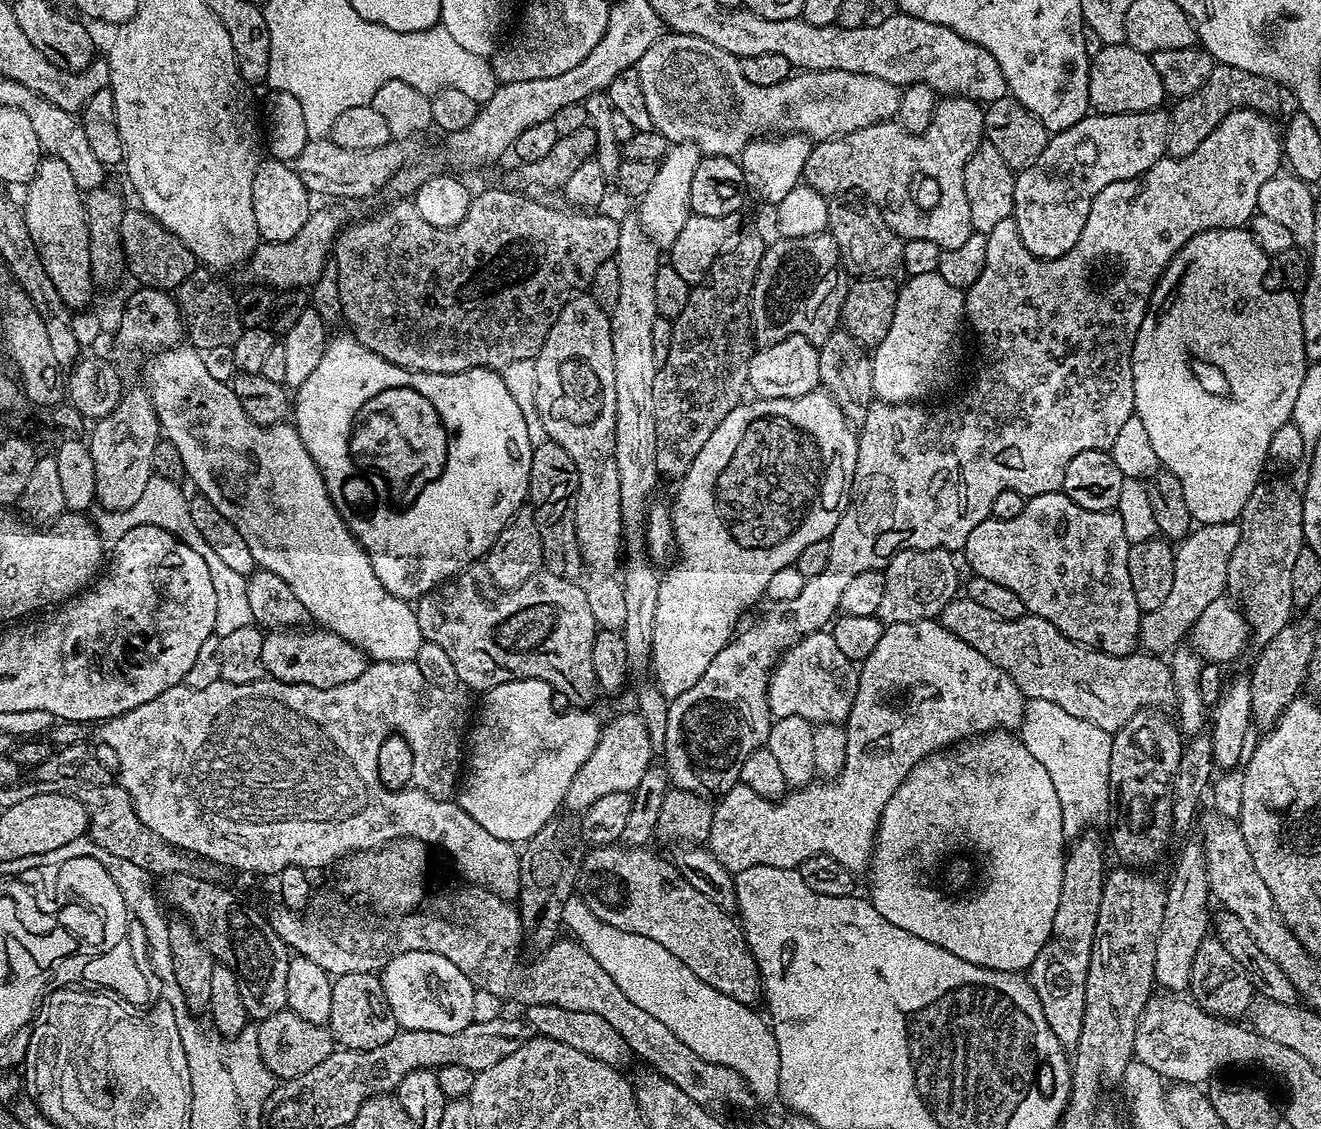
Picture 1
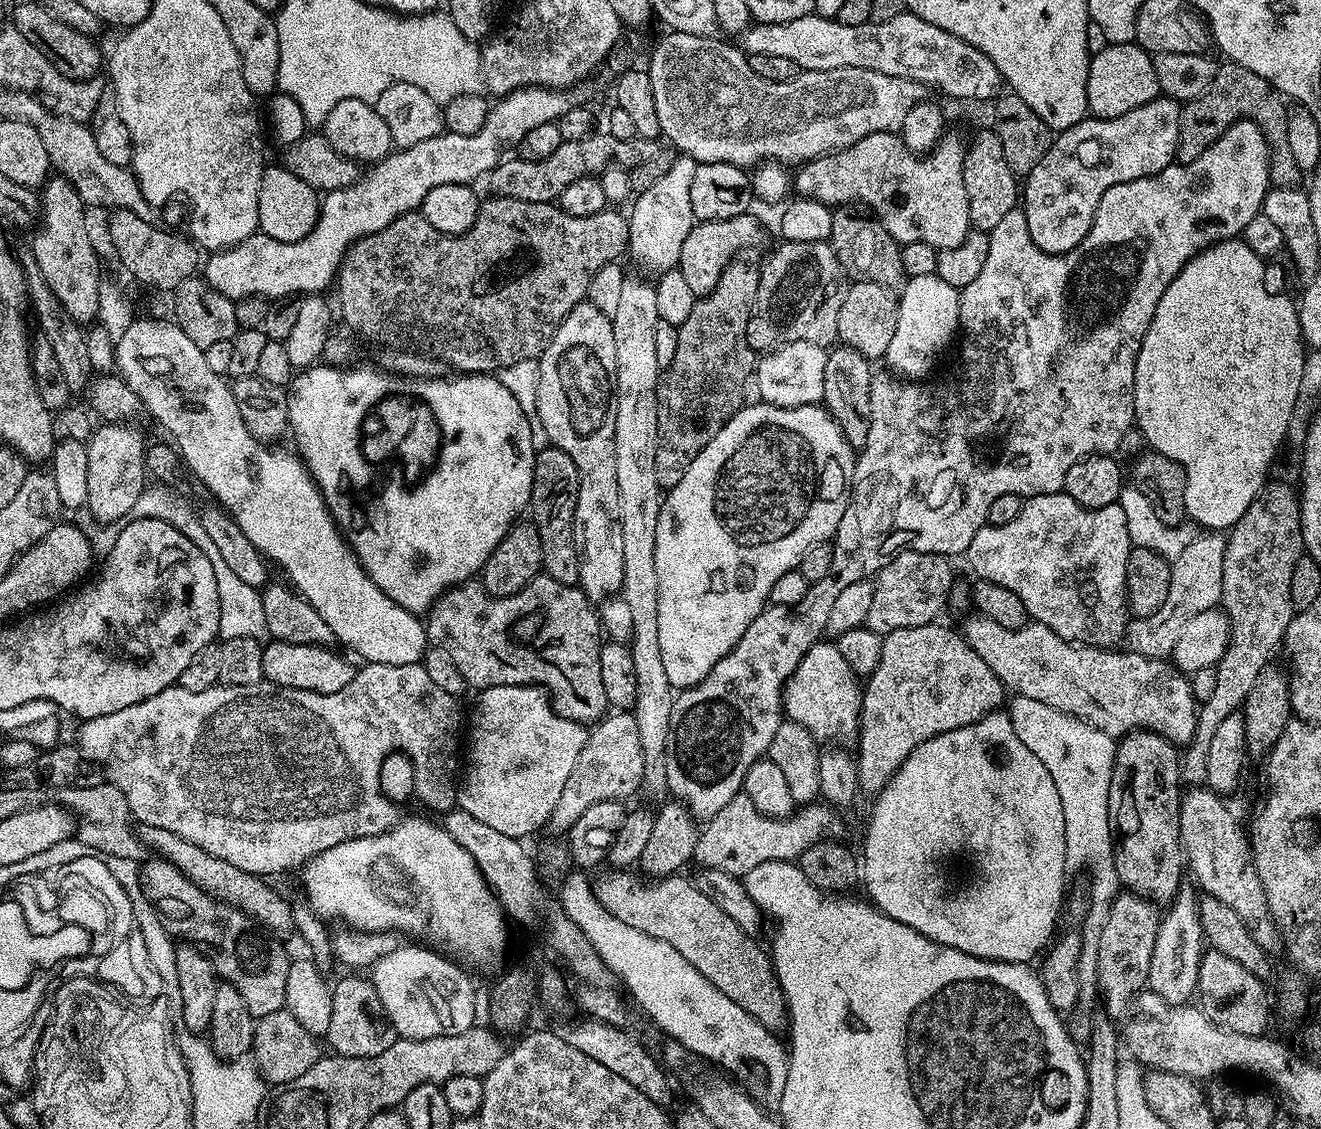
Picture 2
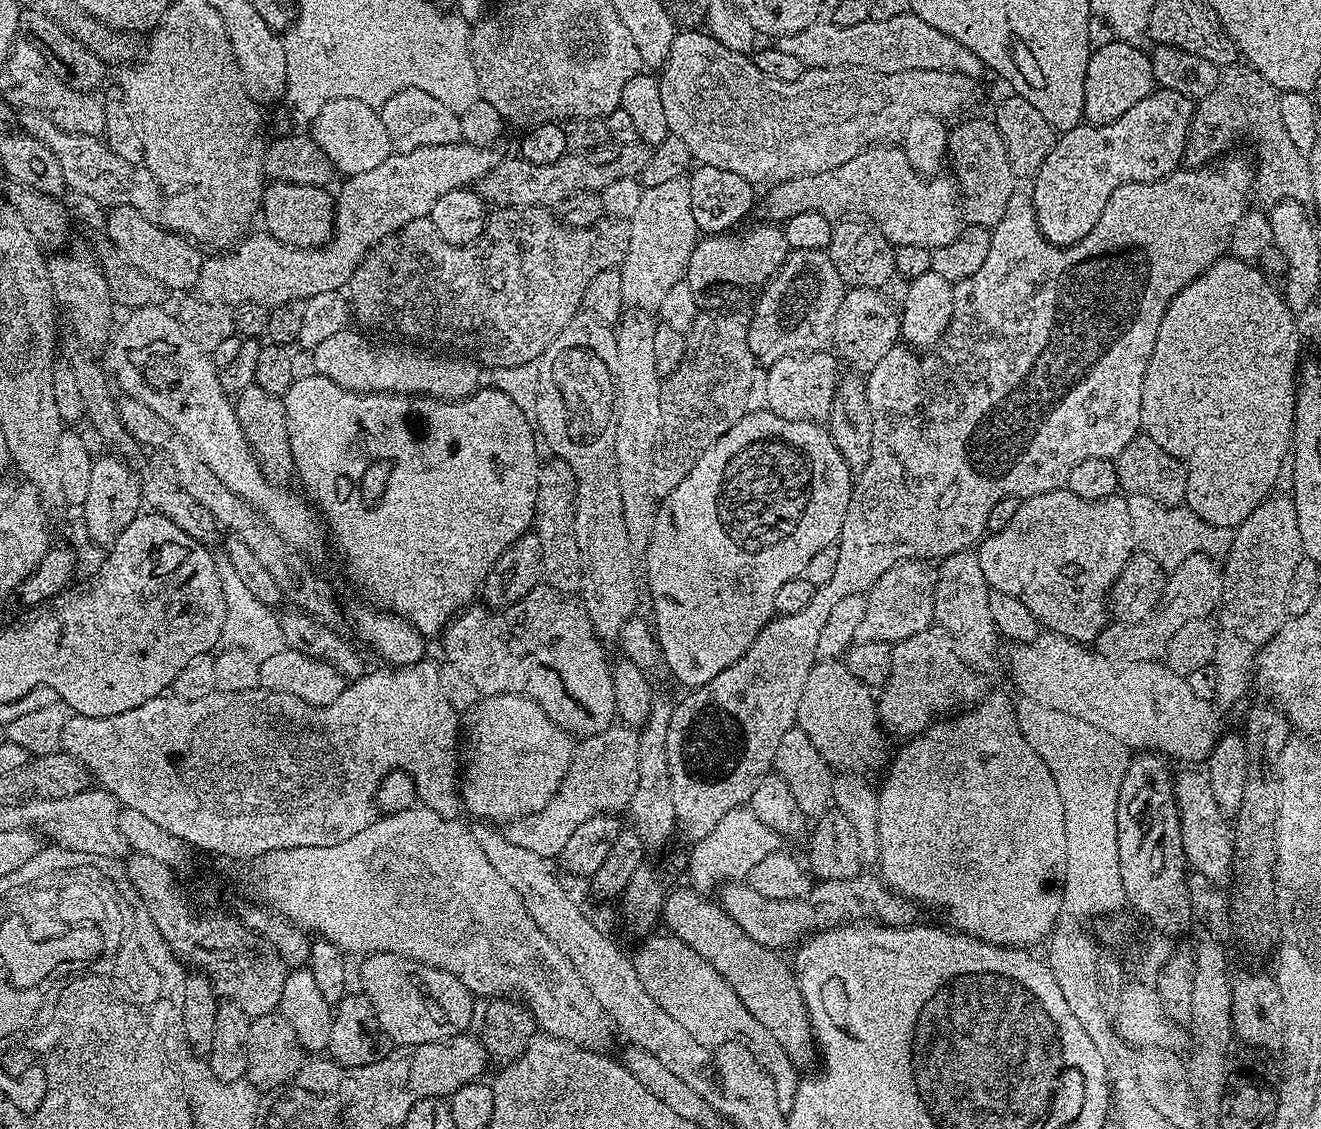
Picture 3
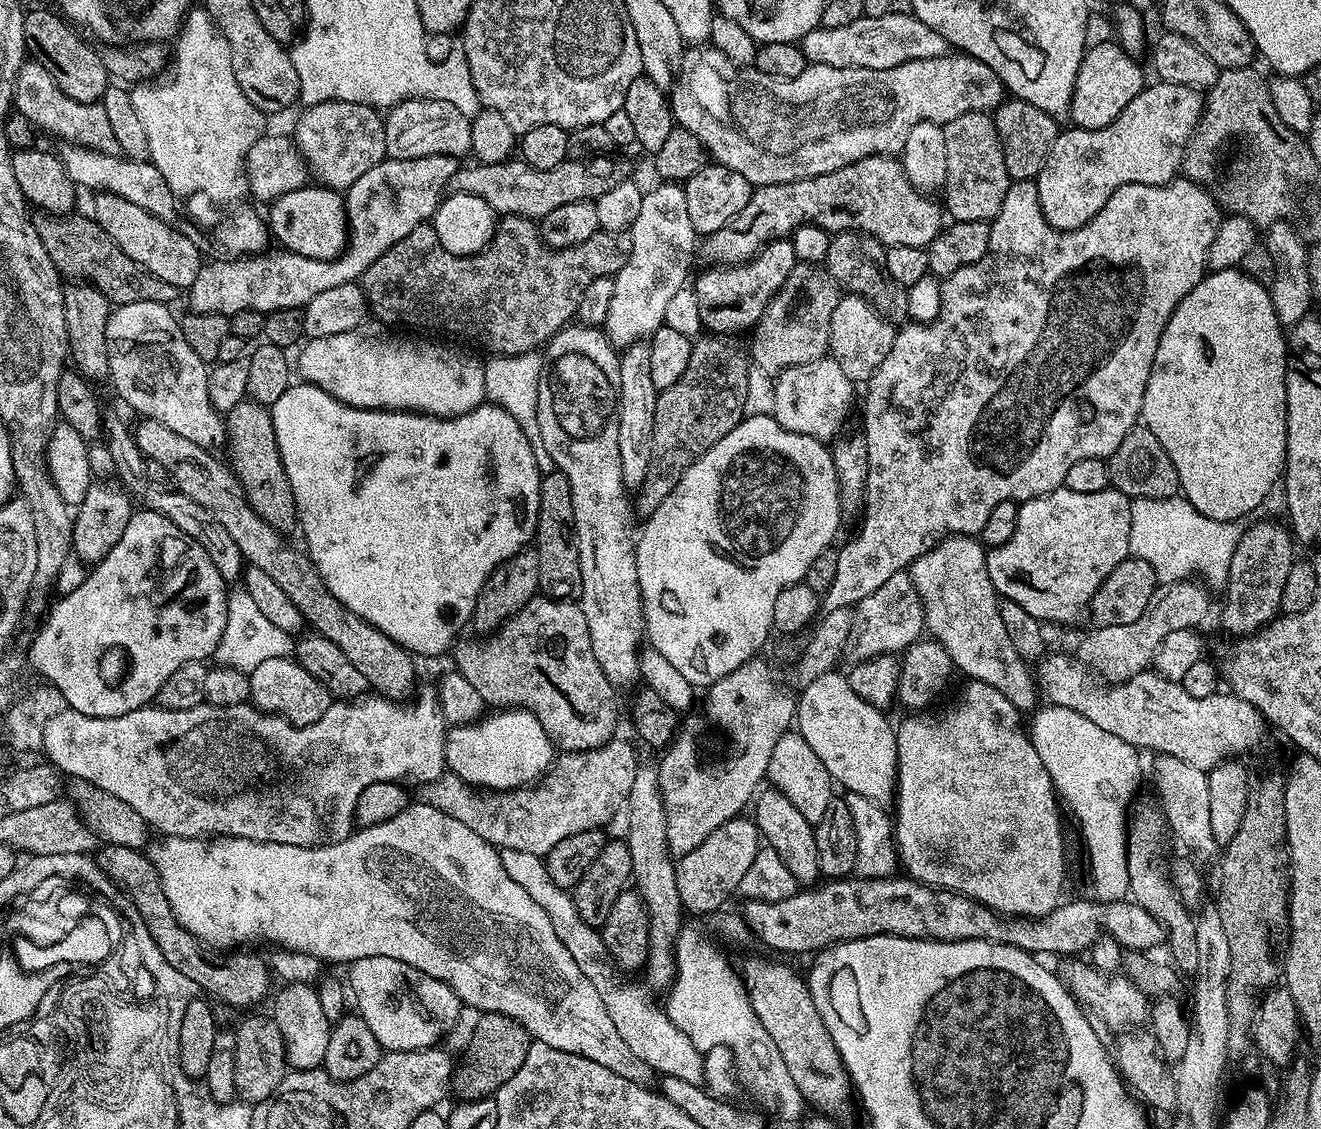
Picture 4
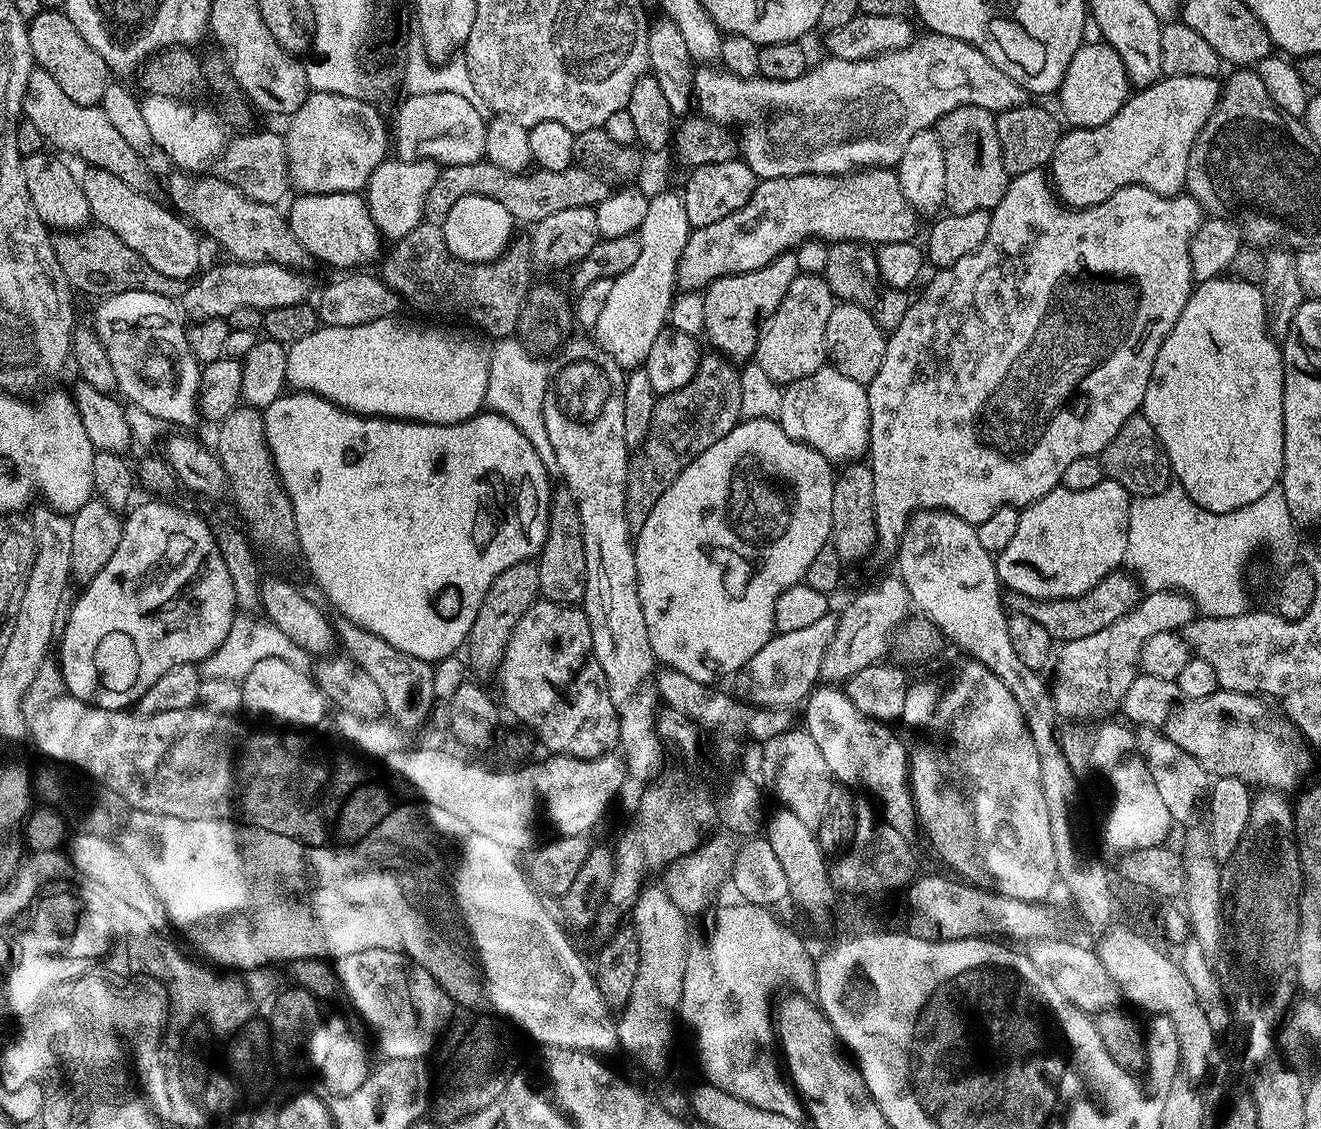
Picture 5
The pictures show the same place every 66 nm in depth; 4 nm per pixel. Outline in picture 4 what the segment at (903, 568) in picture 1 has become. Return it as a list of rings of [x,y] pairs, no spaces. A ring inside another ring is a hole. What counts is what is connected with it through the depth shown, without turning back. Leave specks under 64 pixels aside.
[[[907,571],[895,572],[893,576],[886,578],[886,582],[878,586],[878,590],[859,600],[851,609],[851,613],[852,625],[843,651],[852,662],[867,660],[871,656],[903,653],[909,644],[921,639],[926,628],[924,607]]]

